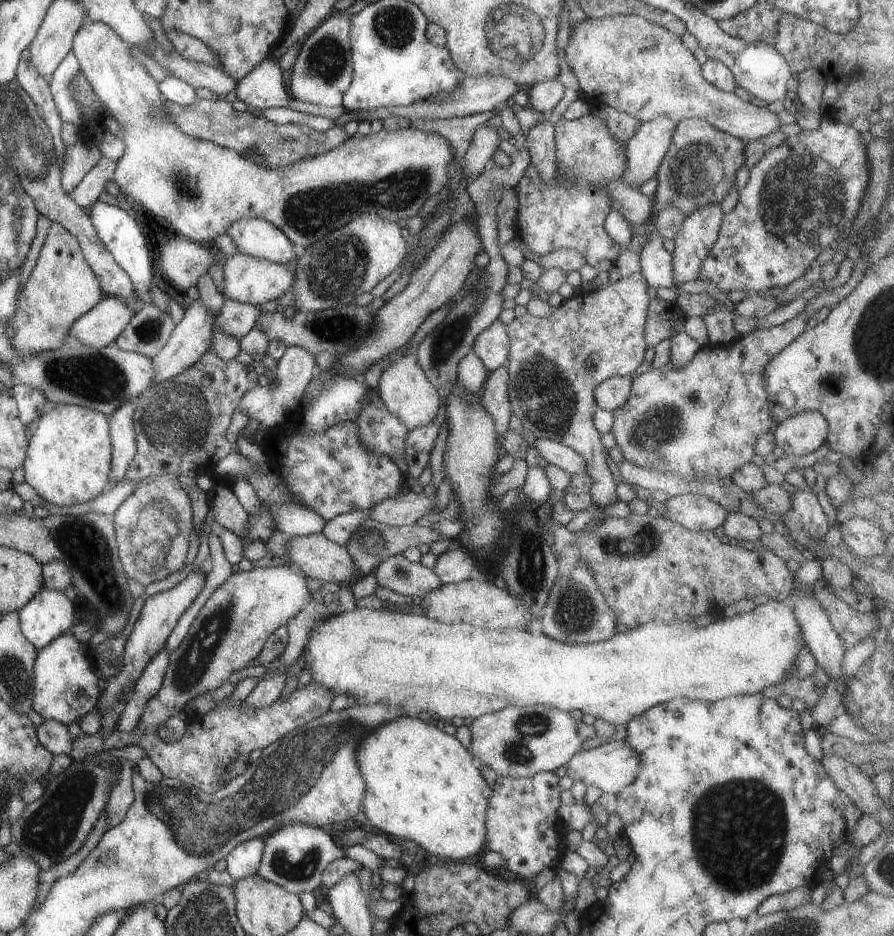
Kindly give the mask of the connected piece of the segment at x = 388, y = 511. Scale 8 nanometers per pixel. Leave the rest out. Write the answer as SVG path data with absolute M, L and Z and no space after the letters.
M422 491L402 492L391 499L384 499L371 506L369 518L387 525L399 527L411 525L435 507L435 496L426 496Z

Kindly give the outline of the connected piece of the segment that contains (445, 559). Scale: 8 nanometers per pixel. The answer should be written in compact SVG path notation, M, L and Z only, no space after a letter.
M466 548L450 549L437 556L433 571L440 577L442 584L459 583L470 578L476 562Z

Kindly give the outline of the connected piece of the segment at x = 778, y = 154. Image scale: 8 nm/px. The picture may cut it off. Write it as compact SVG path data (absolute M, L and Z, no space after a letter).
M821 116L820 128L813 131L802 129L798 135L787 136L783 144L779 144L776 148L767 152L758 164L755 164L750 171L750 179L745 188L740 191L738 203L734 210L723 216L718 238L708 251L706 258L702 261L701 269L698 271L696 279L708 280L712 282L716 288L722 292L728 293L731 290L743 290L747 294L750 292L762 293L773 286L787 286L794 279L804 274L807 266L820 254L821 250L826 246L835 243L840 231L844 228L852 226L855 212L862 205L861 202L864 191L869 181L869 166L867 163L866 145L862 144L860 132L850 125L845 125L840 121L833 121L826 116Z

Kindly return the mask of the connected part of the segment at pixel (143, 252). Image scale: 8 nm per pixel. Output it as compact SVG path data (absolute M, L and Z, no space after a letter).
M96 199L91 204L88 214L102 242L109 248L116 262L130 276L137 296L141 298L143 304L153 303L150 298L150 284L152 283L150 254L148 253L144 236L140 232L140 226L126 211L120 207L110 205L110 203L102 199Z

